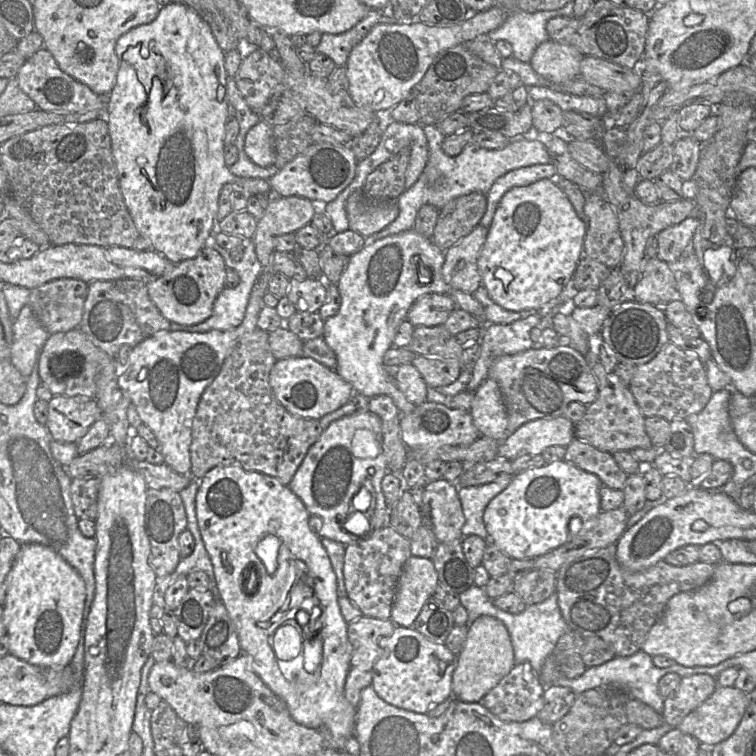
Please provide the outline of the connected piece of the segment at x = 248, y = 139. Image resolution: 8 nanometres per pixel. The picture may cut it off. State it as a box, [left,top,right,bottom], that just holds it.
[244,120,276,167]

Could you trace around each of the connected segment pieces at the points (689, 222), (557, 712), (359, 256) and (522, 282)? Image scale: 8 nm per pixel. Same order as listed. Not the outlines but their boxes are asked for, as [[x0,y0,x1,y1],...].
[[656,216,698,265],[536,686,577,725],[323,230,483,414],[479,179,585,310]]

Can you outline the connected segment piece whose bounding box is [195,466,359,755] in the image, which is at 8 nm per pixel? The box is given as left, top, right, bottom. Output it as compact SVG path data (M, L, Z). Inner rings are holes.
M216 466L209 470L199 480L199 487L195 498L195 509L201 537L213 566L219 598L224 604L234 625L242 652L248 655L252 660L252 668L261 678L261 680L268 686L268 688L282 701L284 701L292 719L296 723L316 730L321 727L328 728L336 740L347 741L343 751L353 755L359 755L359 745L355 739L357 709L350 704L344 694L344 686L351 659L351 647L347 636L348 623L344 620L338 604L337 581L331 561L321 543L321 538L311 529L309 525L310 514L307 511L305 505L288 486L280 483L280 481L275 477L268 476L254 470L245 470L240 466ZM249 566L254 567L257 579L257 587L253 591L249 591L248 587L246 587L243 582L244 571ZM300 611L307 611L309 614L309 622L306 625L298 624L296 621L297 613ZM299 655L303 657L302 663L306 672L314 673L318 669L320 670L320 676L318 680L312 685L297 683L295 674L289 672L286 661L293 660Z

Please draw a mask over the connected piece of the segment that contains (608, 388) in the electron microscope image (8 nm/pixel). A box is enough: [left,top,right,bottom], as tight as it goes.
[575,351,653,454]

